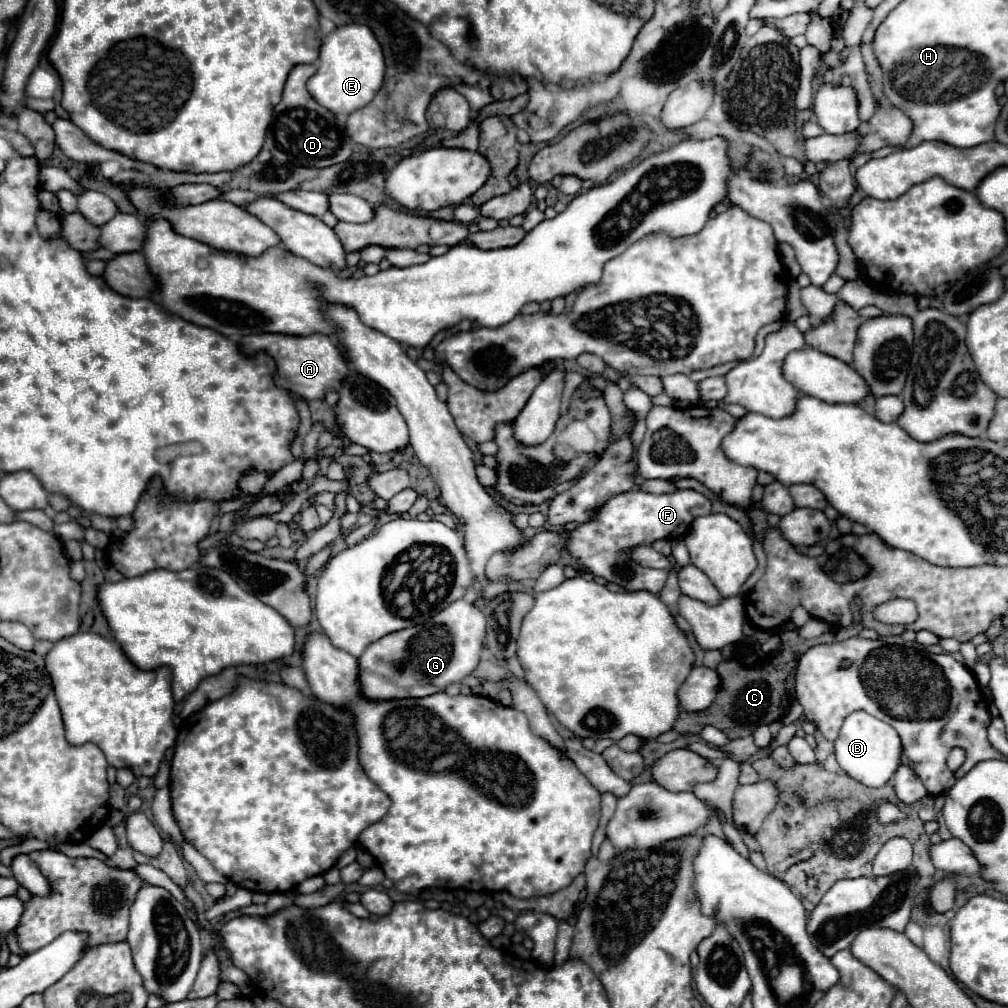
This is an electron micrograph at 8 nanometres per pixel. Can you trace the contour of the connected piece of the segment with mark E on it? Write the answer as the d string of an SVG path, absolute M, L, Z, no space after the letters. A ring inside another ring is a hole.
M347 24L327 36L319 50L319 68L307 80L309 94L331 114L349 116L367 106L383 86L385 60L373 32L363 24Z

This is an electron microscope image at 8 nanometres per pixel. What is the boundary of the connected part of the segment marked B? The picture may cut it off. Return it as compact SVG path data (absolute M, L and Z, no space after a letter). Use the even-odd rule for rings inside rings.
M857 710L851 712L841 730L839 736L835 740L835 756L839 766L857 782L865 784L865 786L885 786L889 782L889 778L895 774L899 762L901 762L901 738L897 736L897 732L883 720L867 714L865 710Z

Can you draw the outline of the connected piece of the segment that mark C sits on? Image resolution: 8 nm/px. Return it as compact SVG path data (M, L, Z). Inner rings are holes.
M783 632L783 646L779 648L773 664L767 664L763 668L743 668L737 662L721 662L717 672L721 676L721 690L715 698L715 702L705 712L681 712L675 722L675 730L679 734L699 734L699 730L707 724L719 728L723 734L727 734L729 740L751 736L757 726L771 724L775 720L781 720L789 708L787 694L785 694L785 680L795 670L795 660L799 656L799 644L807 642L799 638L797 632Z

